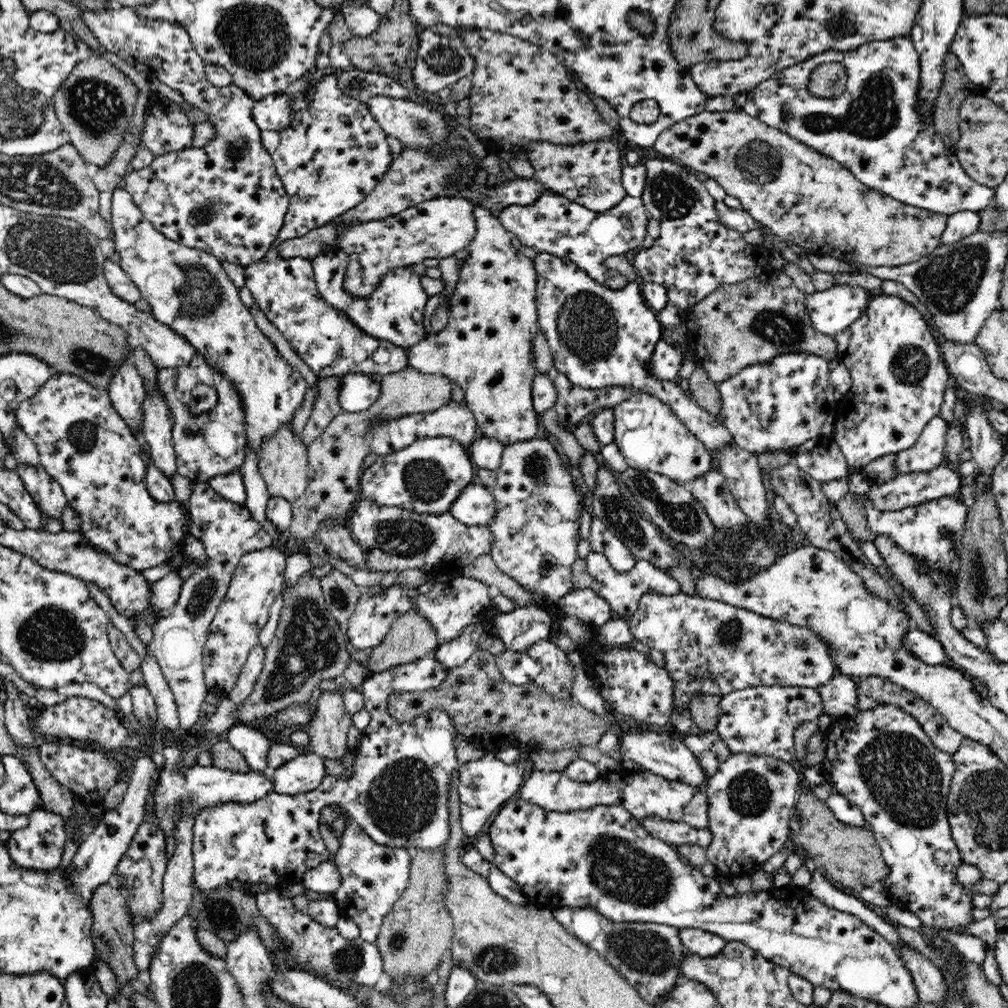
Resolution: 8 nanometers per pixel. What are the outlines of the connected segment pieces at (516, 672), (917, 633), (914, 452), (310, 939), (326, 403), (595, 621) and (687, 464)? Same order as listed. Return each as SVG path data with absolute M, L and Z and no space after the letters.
M507 649L496 655L496 665L502 677L517 686L524 686L542 672L542 664L532 659L528 653Z
M915 627L903 636L903 645L912 656L932 666L942 665L947 656L938 639Z
M934 416L924 427L917 441L906 450L896 453L898 474L926 472L947 463L945 456L947 422Z
M278 889L255 895L260 914L276 928L278 950L269 952L275 972L292 970L292 962L297 964L294 970L313 974L316 978L336 978L340 983L358 983L374 988L384 972L384 964L375 943L362 937L349 940L338 932L336 927L327 927L316 922L308 913L298 911L292 899L284 897Z
M319 377L317 381L318 397L311 415L301 433L302 442L308 447L312 440L316 440L322 430L332 422L338 414L344 412L338 402L339 377Z
M592 587L572 589L556 602L557 613L574 616L580 621L595 627L602 627L614 618L606 599L592 591Z
M638 391L617 404L612 411L615 426L613 442L618 445L630 467L660 473L684 485L696 481L696 476L716 469L712 452L667 404L650 393Z

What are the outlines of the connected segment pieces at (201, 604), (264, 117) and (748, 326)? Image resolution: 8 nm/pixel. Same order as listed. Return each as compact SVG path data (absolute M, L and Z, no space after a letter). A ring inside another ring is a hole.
M194 482L189 502L191 528L189 534L204 545L208 560L194 570L181 586L176 604L167 616L153 624L152 642L147 651L156 656L170 685L179 714L180 728L192 733L200 718L200 708L209 693L204 681L202 652L209 636L212 620L217 616L239 561L248 553L272 547L270 534L256 521L245 506L235 504L214 492L208 483Z
M276 93L255 101L252 116L260 130L273 130L278 133L286 128L291 123L292 113L296 112L291 107L293 98L294 95Z
M767 269L757 278L724 284L684 313L694 359L719 384L742 368L778 355L809 352L830 362L838 356L835 339L818 332L806 312L806 293L784 271Z

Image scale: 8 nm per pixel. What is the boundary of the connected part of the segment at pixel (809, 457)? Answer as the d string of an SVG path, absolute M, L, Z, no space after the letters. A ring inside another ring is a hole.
M820 434L800 444L795 448L793 459L798 467L810 473L821 484L849 476L849 464L833 435Z

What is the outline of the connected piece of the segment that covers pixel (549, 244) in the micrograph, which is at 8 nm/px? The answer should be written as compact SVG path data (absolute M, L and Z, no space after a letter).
M547 189L534 204L512 204L497 215L501 225L518 238L522 245L571 260L582 271L587 272L594 282L614 291L624 288L628 279L617 270L608 268L604 260L609 256L624 255L638 248L648 235L646 228L650 218L641 197L626 195L614 208L606 212L594 212Z

